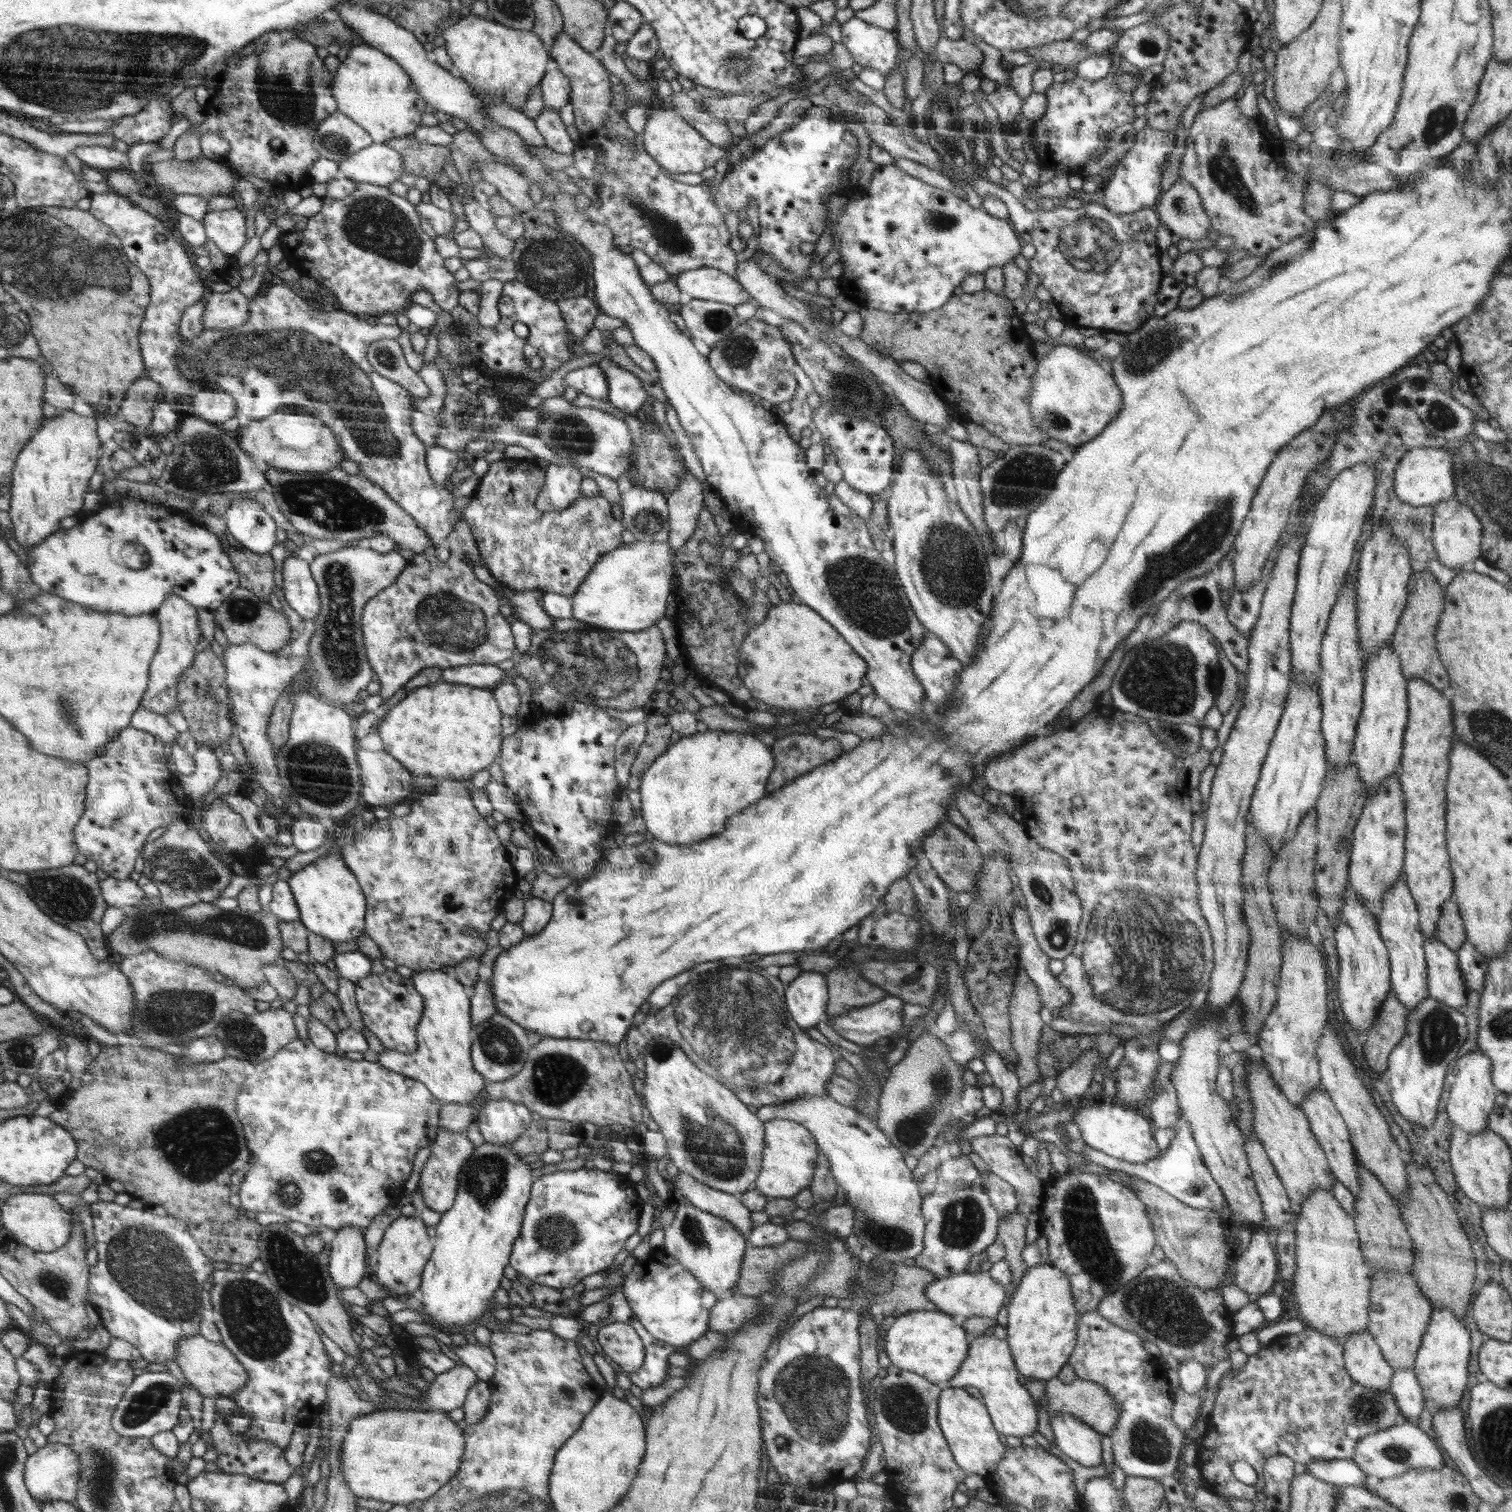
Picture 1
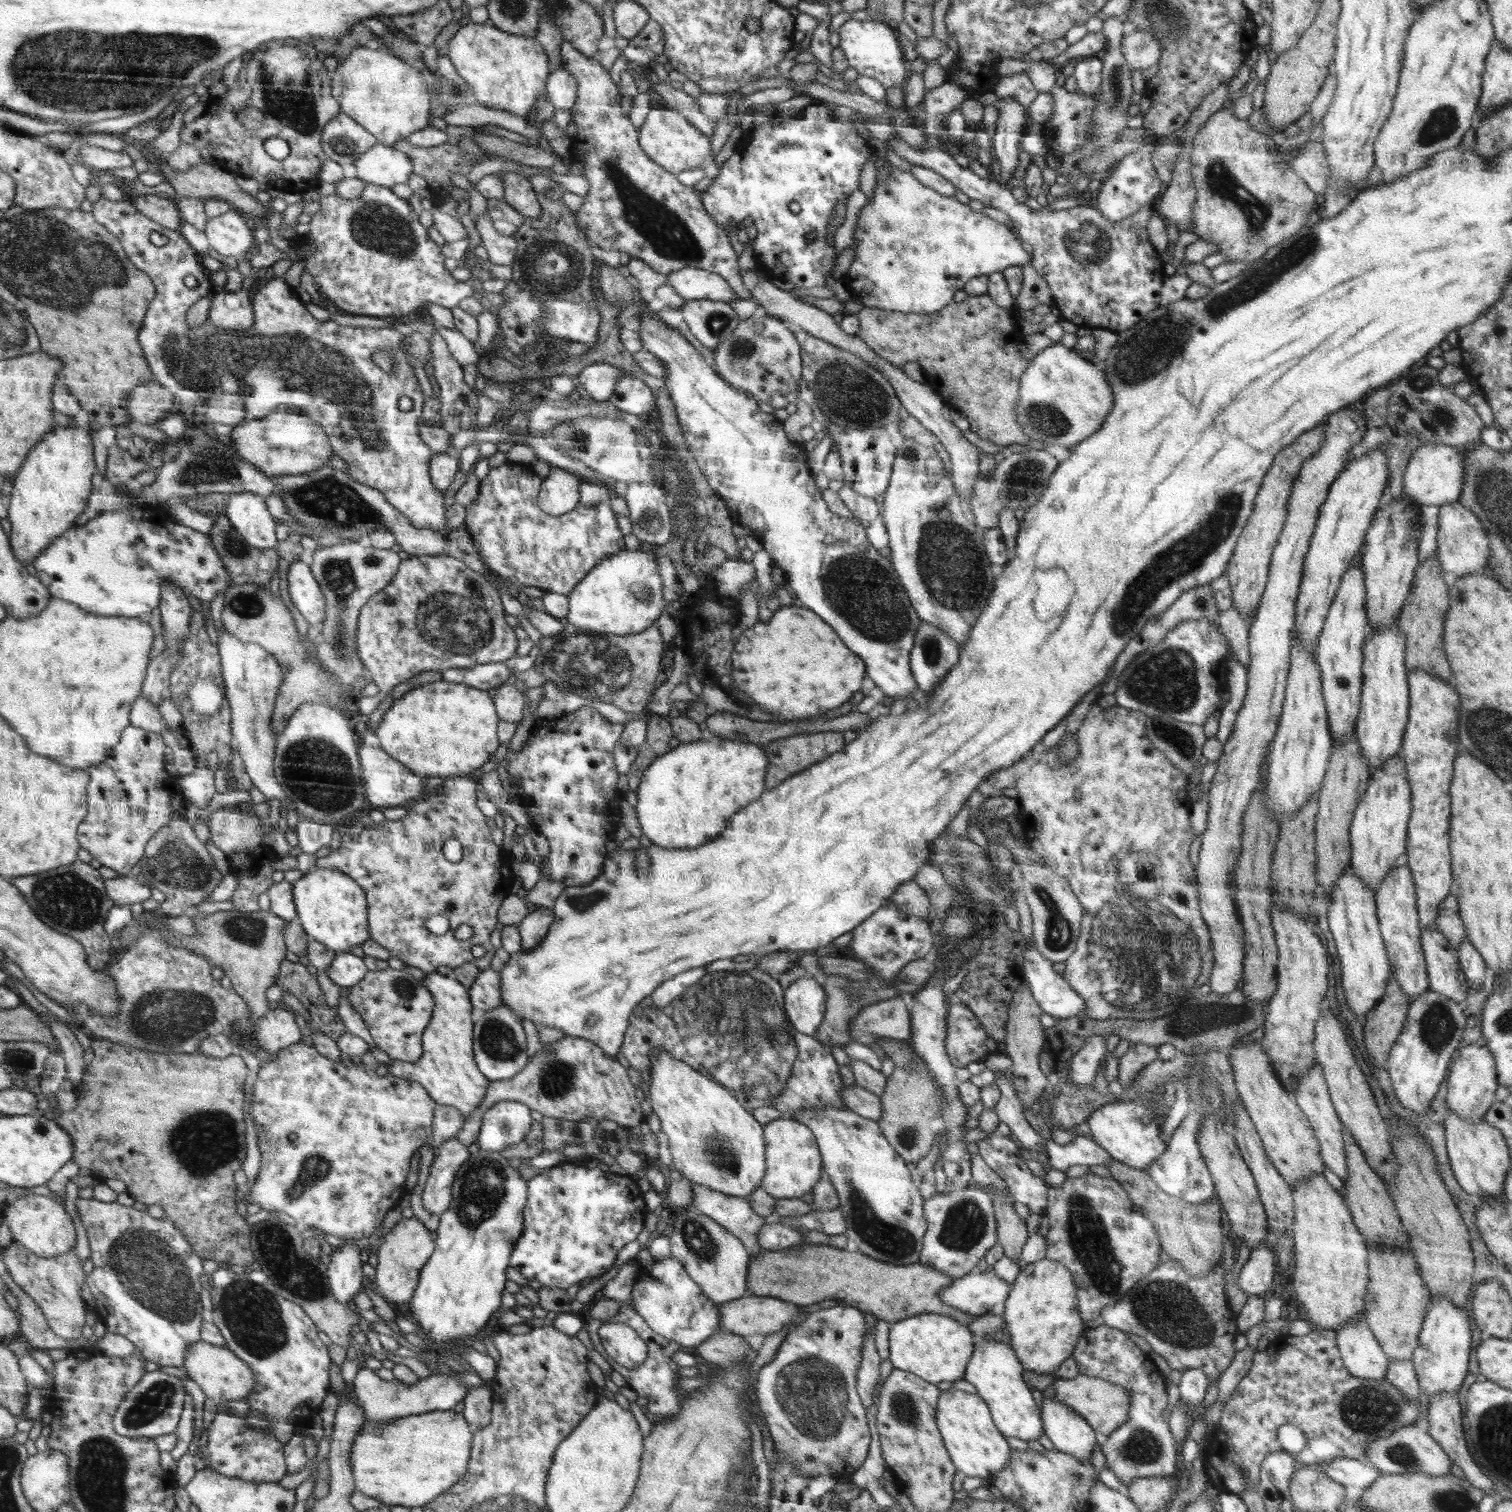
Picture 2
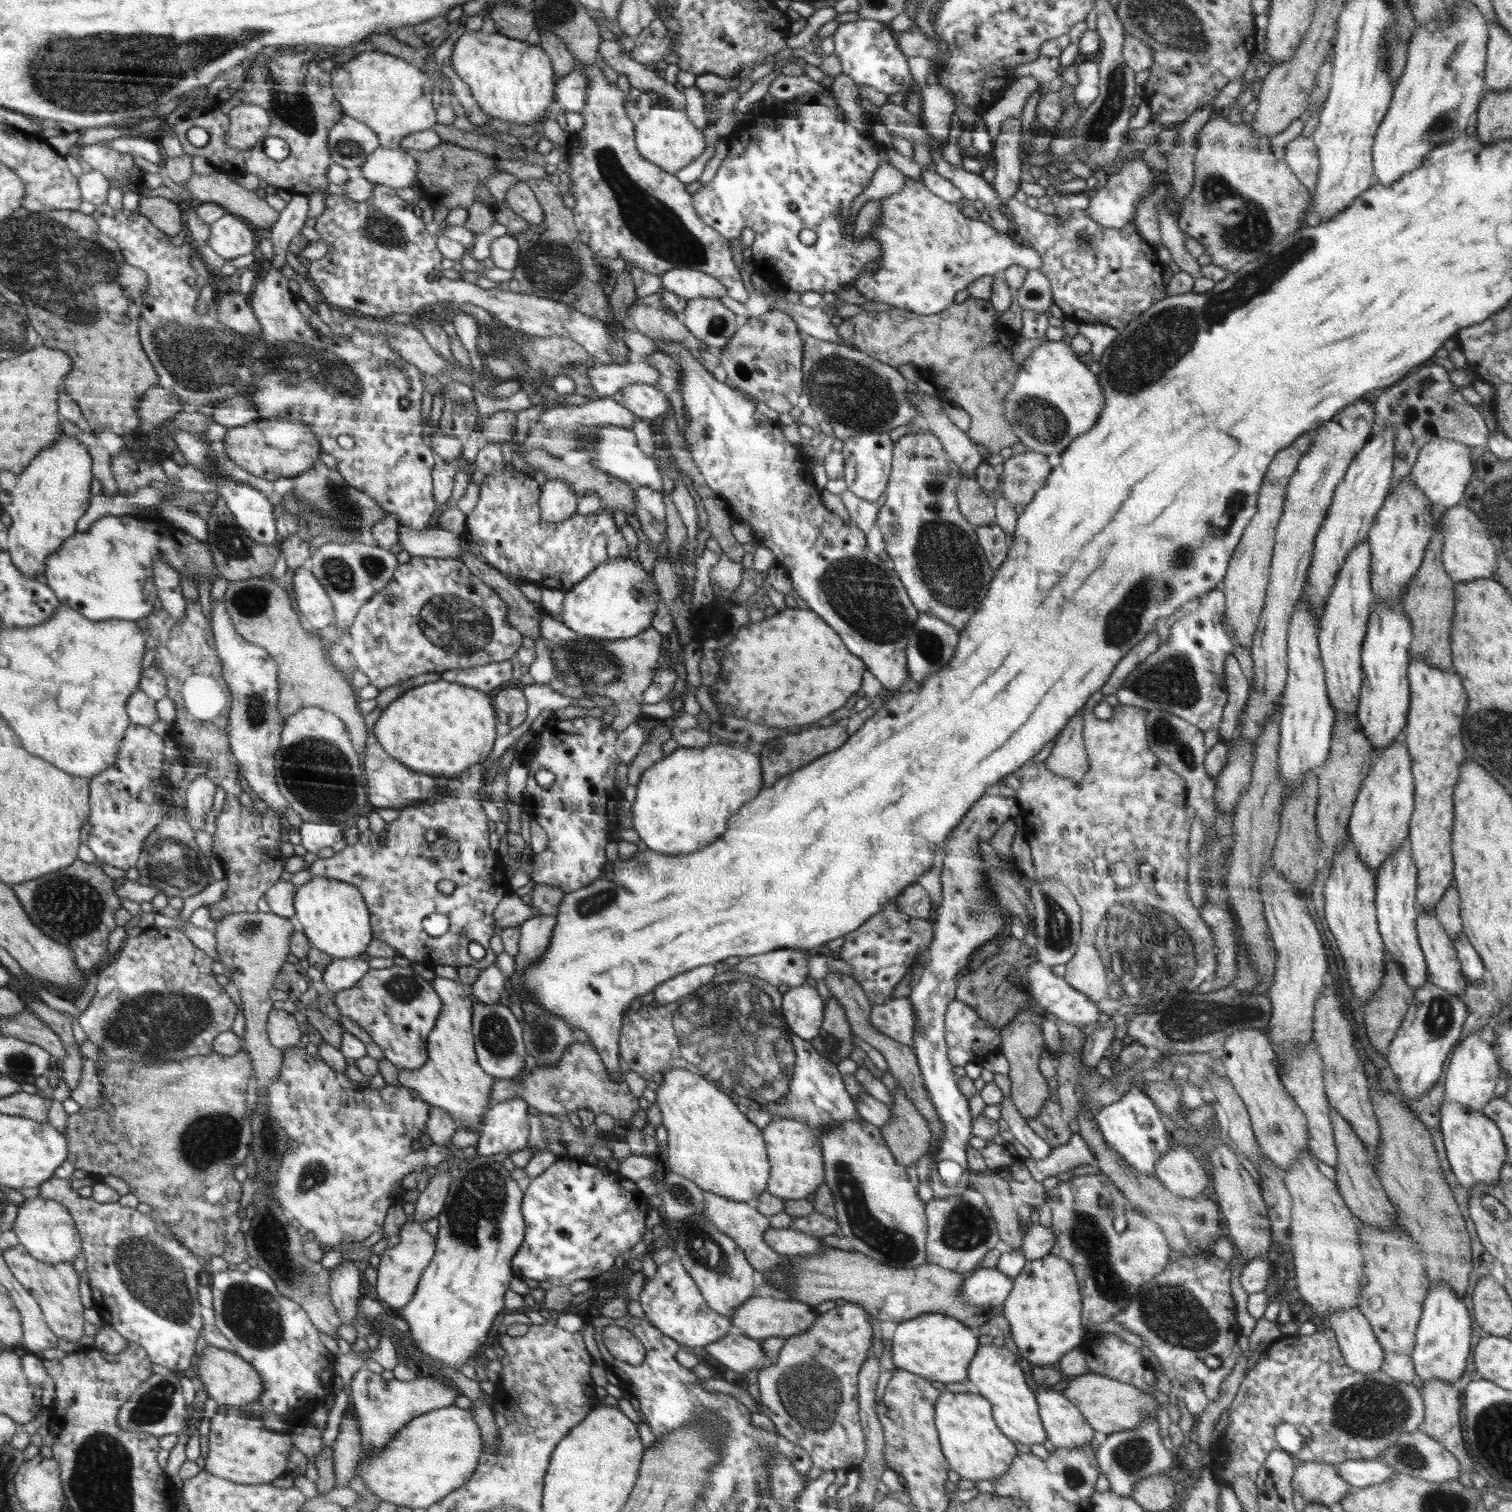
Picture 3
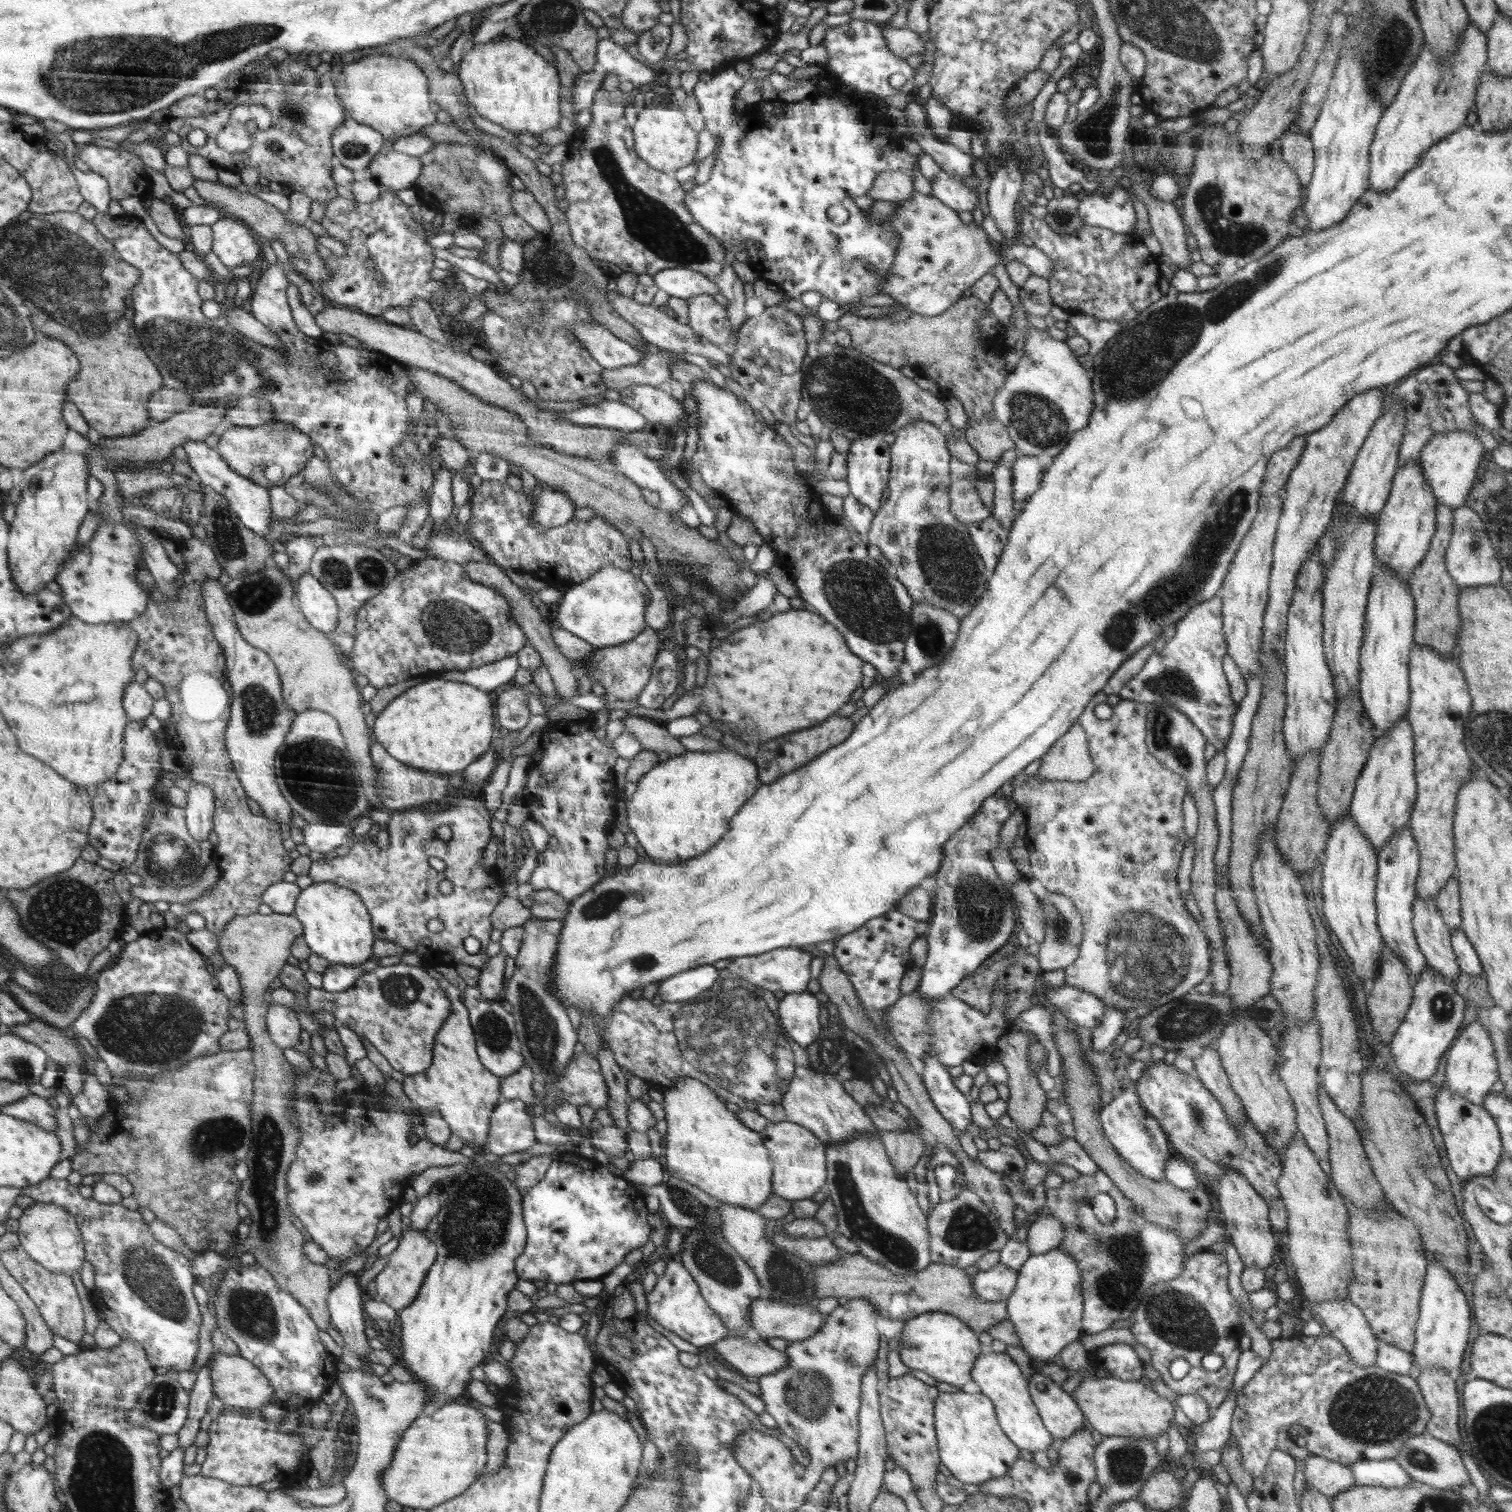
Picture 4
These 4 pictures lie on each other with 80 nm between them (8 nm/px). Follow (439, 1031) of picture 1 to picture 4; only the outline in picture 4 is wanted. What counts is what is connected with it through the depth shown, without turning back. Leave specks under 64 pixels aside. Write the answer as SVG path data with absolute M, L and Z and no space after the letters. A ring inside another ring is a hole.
M448 983L448 996L456 1000L456 1016L444 1024L444 1032L440 1032L440 1040L436 1040L436 1064L431 1064L420 1075L405 1075L402 1079L403 1090L418 1106L420 1115L440 1114L452 1135L460 1136L465 1145L481 1151L490 1136L491 1116L500 1096L500 1078L484 1068L479 1059L470 1013L463 1003L465 993Z

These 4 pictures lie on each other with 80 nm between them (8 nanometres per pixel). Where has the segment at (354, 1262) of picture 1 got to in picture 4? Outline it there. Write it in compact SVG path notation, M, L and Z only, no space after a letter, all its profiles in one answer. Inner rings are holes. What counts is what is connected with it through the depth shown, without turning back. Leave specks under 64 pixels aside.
M347 1272L339 1282L331 1287L327 1296L327 1305L331 1311L331 1324L339 1330L348 1350L364 1356L370 1352L364 1336L364 1310L362 1294L356 1282L357 1273Z

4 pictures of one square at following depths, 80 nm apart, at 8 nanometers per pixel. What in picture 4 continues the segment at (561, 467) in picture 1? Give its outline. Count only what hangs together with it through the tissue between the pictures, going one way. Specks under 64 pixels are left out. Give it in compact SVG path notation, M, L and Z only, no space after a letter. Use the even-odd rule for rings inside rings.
M544 489L537 498L535 520L547 527L566 524L574 517L575 506L569 496L558 489Z

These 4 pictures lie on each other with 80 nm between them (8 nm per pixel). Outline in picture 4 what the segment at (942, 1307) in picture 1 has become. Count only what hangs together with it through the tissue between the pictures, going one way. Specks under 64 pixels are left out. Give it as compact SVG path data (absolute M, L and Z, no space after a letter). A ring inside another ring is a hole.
M998 1262L988 1271L972 1276L974 1291L988 1302L1000 1302L1010 1298L1018 1282L1019 1270L1010 1269Z

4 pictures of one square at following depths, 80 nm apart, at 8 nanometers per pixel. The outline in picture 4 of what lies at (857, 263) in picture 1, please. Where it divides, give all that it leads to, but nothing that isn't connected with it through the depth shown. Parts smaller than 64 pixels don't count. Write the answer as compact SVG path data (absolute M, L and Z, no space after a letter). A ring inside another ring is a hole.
M914 190L912 198L906 202L899 202L899 207L892 220L895 226L896 235L899 237L899 250L895 256L894 267L891 268L888 280L883 284L882 295L889 295L893 298L897 306L908 308L910 311L922 316L942 315L950 307L962 299L965 290L972 288L976 282L984 275L990 273L1000 262L1010 262L1019 260L1025 264L1032 275L1038 275L1047 279L1051 275L1053 262L1034 245L1026 246L1019 240L1017 242L999 244L999 251L993 249L994 240L990 240L988 234L976 224L964 224L960 222L956 209L950 208L947 204L937 200L933 195L926 196Z

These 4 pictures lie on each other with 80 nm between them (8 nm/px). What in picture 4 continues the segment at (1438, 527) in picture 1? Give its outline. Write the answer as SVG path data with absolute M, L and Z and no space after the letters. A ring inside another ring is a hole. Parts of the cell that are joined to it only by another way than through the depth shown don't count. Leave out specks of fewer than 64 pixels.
M1465 504L1453 510L1452 534L1444 558L1449 575L1461 587L1496 585L1501 579L1501 566L1496 549L1489 539L1487 528L1472 508Z

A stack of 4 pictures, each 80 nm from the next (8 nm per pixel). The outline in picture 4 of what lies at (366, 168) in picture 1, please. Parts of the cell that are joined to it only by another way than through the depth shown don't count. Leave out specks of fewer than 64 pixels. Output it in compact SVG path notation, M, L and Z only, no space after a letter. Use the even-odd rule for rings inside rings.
M391 149L387 154L378 154L368 170L372 180L398 192L412 188L422 172L422 161Z

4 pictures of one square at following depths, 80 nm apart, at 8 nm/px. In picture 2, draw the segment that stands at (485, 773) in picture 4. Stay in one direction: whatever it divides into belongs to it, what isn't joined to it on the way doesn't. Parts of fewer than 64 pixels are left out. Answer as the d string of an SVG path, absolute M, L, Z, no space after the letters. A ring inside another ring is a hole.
M469 775L452 777L447 778L441 787L408 807L404 818L391 821L385 819L379 825L368 826L356 840L345 838L338 849L317 858L315 866L338 869L363 888L369 905L370 938L389 950L392 958L405 962L406 966L420 968L427 974L441 969L452 970L464 963L474 964L484 970L489 968L495 951L489 941L490 933L496 929L499 908L511 894L510 889L516 876L512 872L511 860L502 860L500 848L492 842L490 836L493 830L490 830L484 814L476 806L476 780ZM448 838L456 838L462 845L462 859L459 862L450 862L444 857L442 848ZM436 915L448 918L450 928L446 934L437 935L426 928L426 920ZM460 924L472 926L474 934L466 940L454 937L454 931ZM472 946L483 946L486 953L476 958L472 955Z

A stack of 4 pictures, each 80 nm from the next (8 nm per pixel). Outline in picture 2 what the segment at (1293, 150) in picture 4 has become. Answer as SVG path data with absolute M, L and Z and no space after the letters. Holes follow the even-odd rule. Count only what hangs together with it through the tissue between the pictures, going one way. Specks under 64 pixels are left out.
M1308 141L1301 145L1294 160L1289 162L1289 167L1319 198L1326 193L1328 183L1328 165L1322 154L1322 144Z

